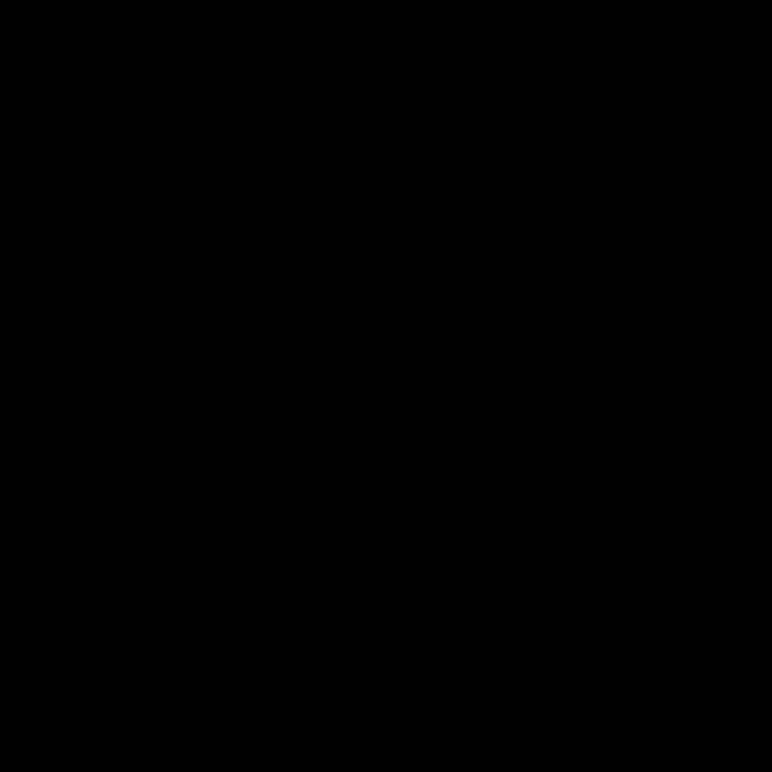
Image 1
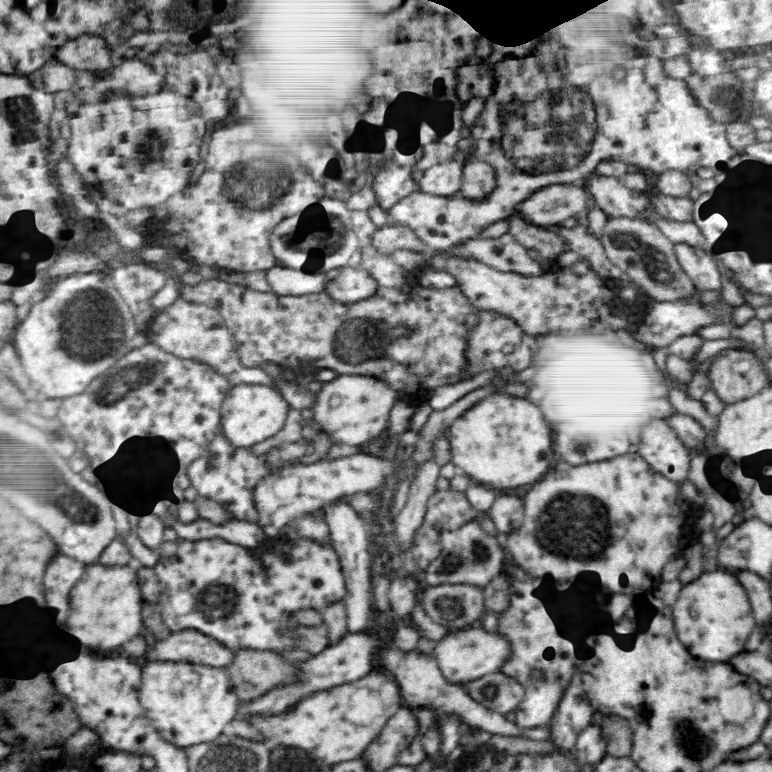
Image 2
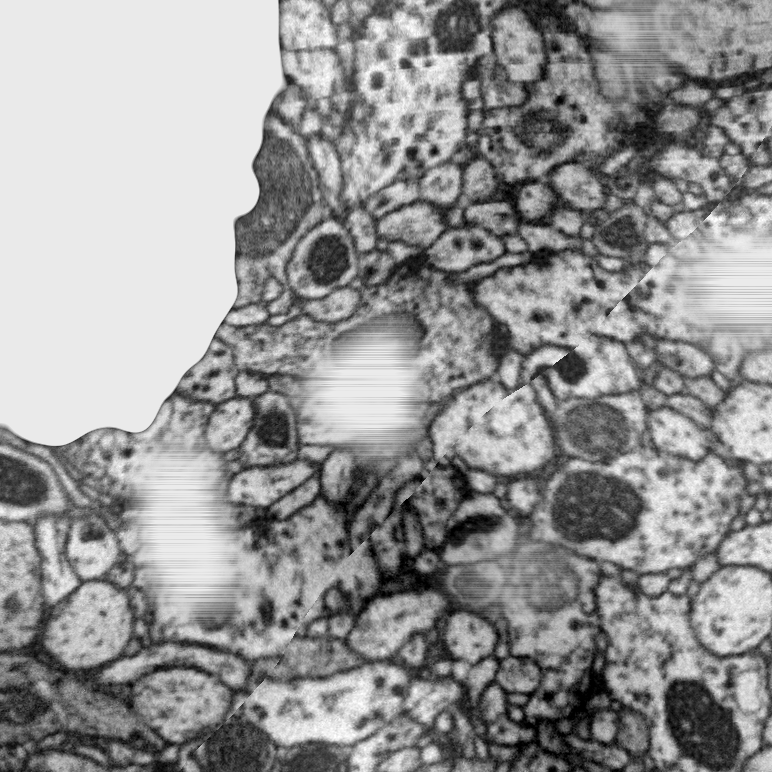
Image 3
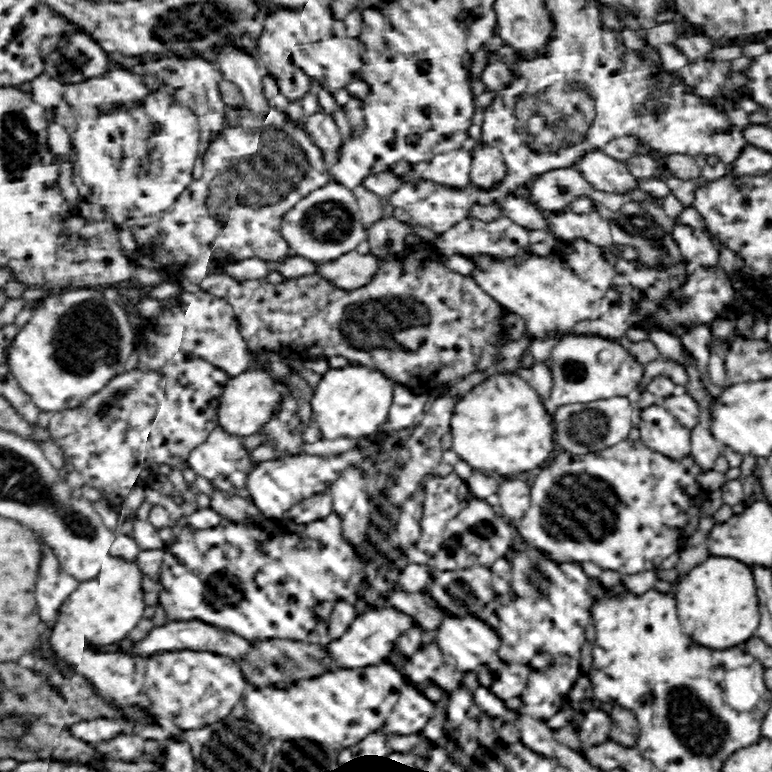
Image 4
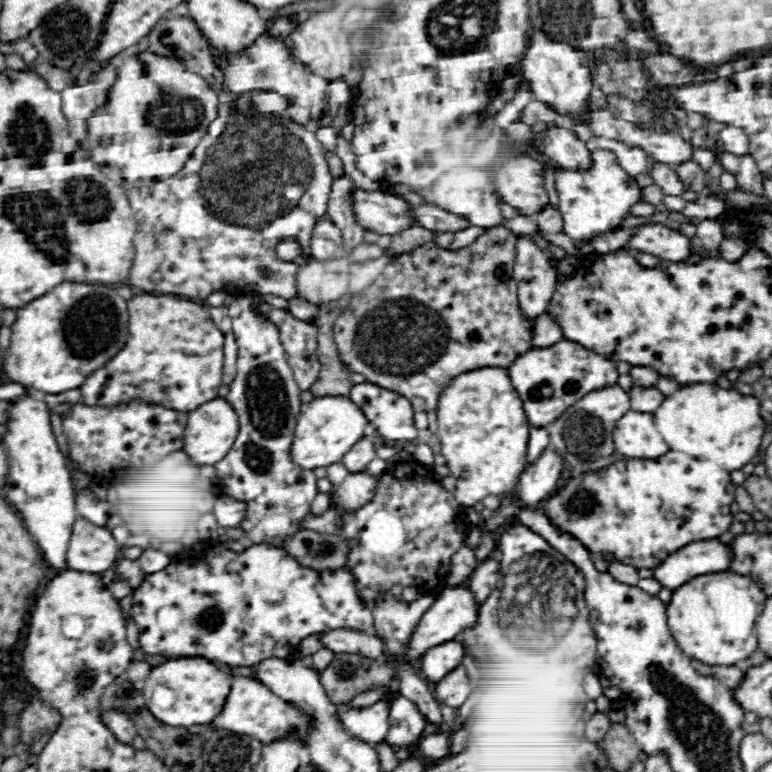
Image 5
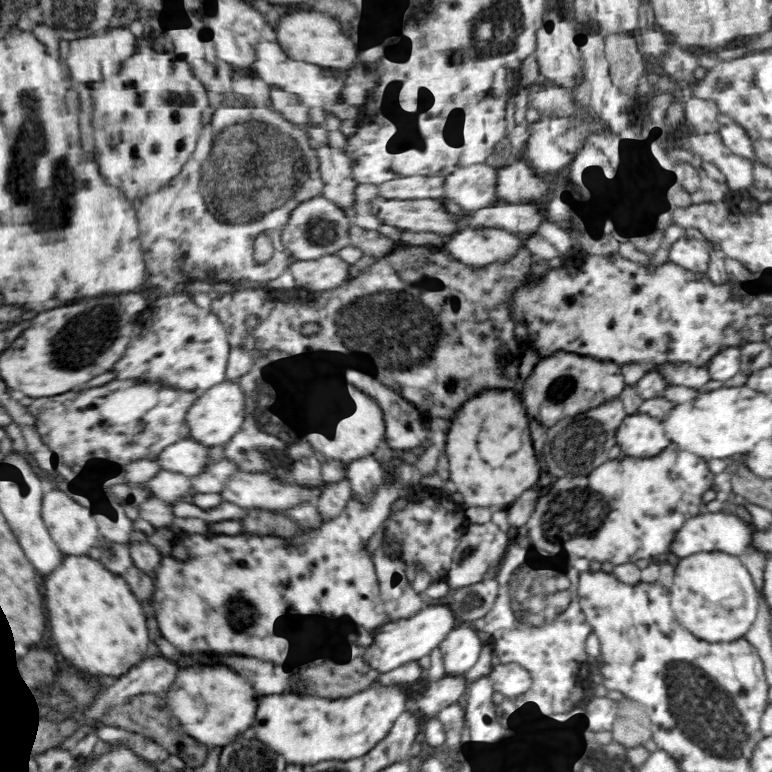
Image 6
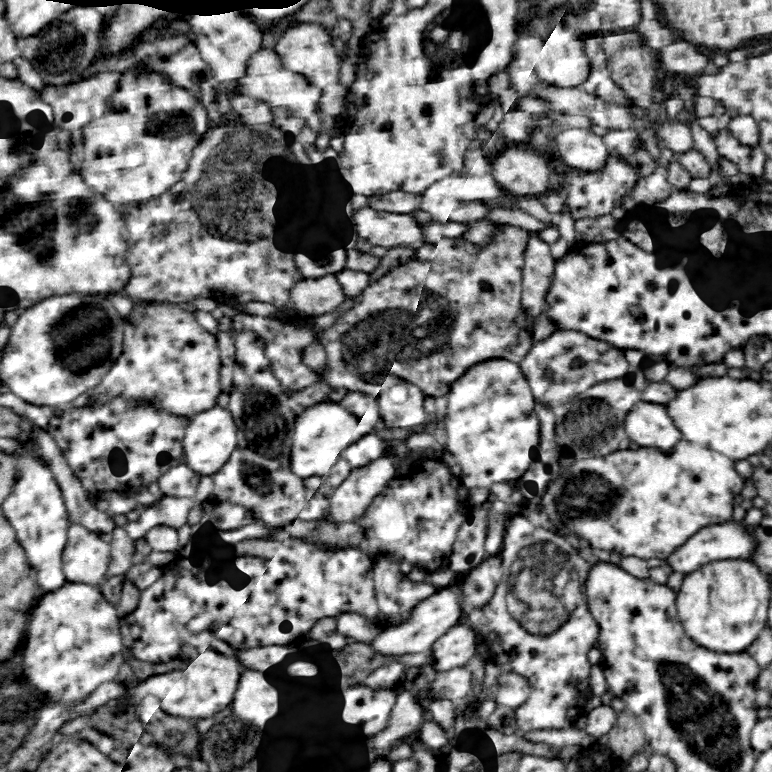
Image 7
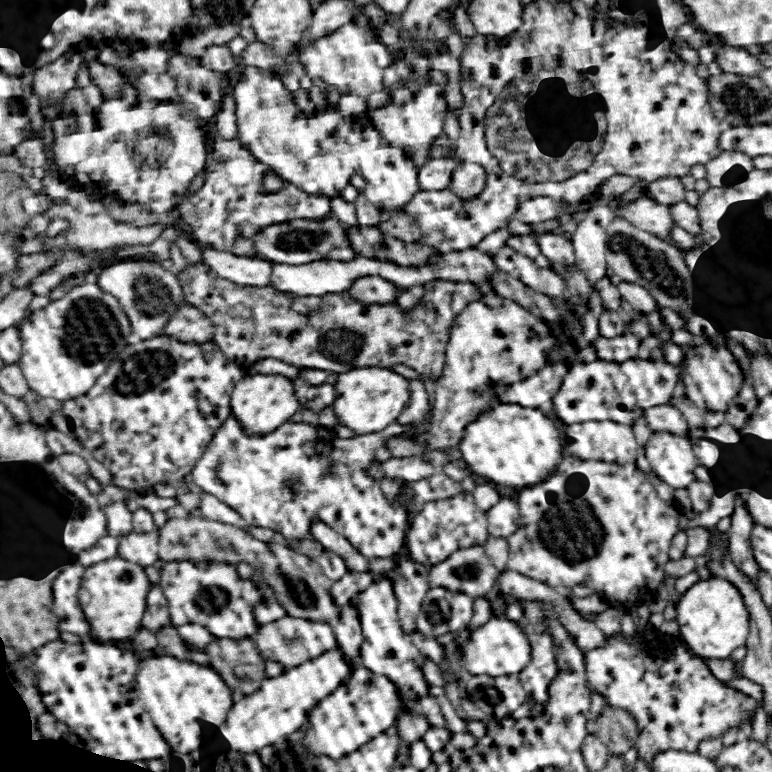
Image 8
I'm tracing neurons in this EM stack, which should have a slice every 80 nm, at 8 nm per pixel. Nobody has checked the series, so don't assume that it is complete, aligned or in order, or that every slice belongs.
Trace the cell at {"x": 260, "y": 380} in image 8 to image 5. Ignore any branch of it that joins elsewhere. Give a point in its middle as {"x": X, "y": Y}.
{"x": 212, "y": 429}

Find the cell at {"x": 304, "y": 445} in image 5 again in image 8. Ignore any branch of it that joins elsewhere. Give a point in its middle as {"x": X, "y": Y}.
{"x": 369, "y": 400}

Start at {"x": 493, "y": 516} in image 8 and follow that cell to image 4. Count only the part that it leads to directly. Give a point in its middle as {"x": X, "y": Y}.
{"x": 514, "y": 496}

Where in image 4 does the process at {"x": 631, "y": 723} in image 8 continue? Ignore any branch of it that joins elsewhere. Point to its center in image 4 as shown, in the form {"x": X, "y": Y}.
{"x": 626, "y": 730}

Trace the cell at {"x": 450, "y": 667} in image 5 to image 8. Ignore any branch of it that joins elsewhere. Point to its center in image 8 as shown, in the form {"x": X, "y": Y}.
{"x": 501, "y": 647}

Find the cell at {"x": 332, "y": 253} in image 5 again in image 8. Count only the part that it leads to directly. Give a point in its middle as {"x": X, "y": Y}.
{"x": 300, "y": 242}

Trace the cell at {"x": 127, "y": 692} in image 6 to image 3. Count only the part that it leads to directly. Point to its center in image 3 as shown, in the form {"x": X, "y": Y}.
{"x": 234, "y": 672}

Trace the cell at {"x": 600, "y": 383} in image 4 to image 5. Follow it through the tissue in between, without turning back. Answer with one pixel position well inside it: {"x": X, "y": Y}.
{"x": 549, "y": 380}

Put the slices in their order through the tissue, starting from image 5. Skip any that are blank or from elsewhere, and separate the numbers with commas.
5, 7, 6, 3, 4, 2, 8

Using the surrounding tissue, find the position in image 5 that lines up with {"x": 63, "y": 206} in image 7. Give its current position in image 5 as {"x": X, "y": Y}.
{"x": 70, "y": 194}

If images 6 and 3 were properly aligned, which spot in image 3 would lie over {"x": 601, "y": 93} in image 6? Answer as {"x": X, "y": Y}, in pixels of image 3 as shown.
{"x": 582, "y": 109}

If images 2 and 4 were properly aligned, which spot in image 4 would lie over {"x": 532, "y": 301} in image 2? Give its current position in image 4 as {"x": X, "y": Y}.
{"x": 537, "y": 287}

